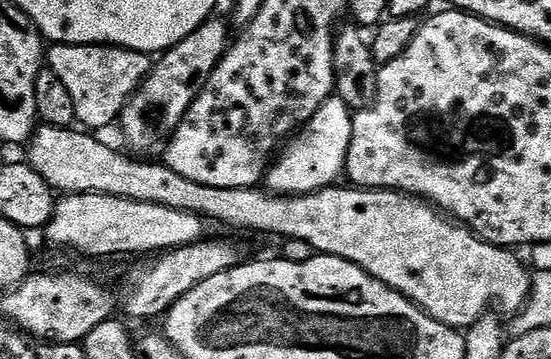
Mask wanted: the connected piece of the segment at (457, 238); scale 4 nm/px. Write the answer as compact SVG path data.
M36 127L25 148L26 163L43 176L47 185L56 193L80 196L86 192L96 192L133 202L149 202L157 206L169 206L169 210L188 212L204 222L216 220L227 228L240 228L243 232L264 232L267 236L284 236L284 241L287 242L300 240L310 246L312 253L345 258L361 266L361 270L365 270L394 292L399 292L406 300L411 300L422 308L428 316L450 328L470 328L480 318L488 315L490 308L487 307L490 304L496 304L500 313L518 313L531 292L532 273L524 261L523 265L515 257L514 251L485 243L470 228L440 214L432 205L418 198L400 192L354 186L332 186L304 196L277 196L257 186L210 188L197 182L189 182L189 178L181 178L175 170L169 170L166 162L148 162L143 158L132 158L122 151L114 152L109 145L94 140L91 137L94 135L83 130L75 131L71 128Z

